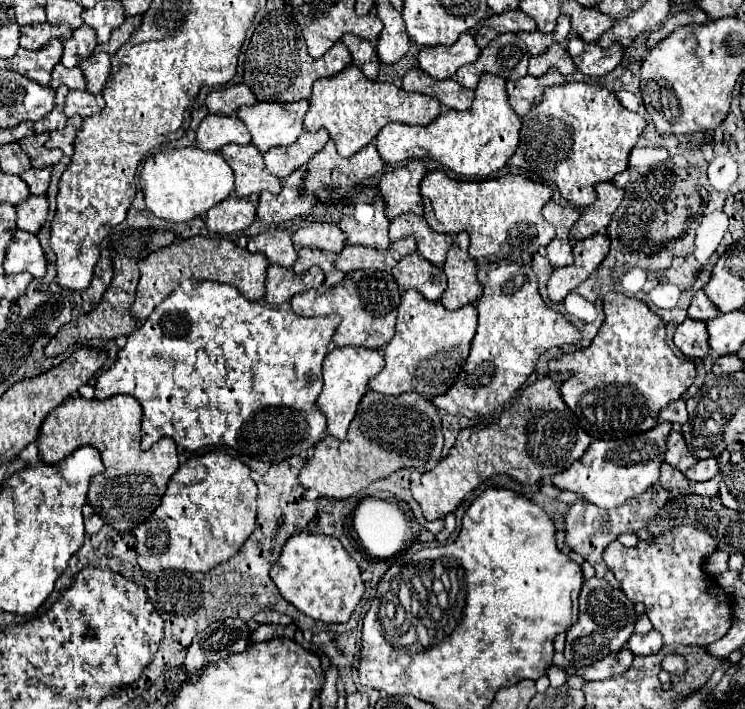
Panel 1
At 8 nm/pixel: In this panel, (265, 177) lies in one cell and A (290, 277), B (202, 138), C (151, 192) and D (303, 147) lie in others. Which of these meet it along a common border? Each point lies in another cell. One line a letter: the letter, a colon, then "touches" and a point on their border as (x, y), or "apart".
A: apart
B: touches (235, 143)
C: touches (229, 167)
D: touches (270, 171)

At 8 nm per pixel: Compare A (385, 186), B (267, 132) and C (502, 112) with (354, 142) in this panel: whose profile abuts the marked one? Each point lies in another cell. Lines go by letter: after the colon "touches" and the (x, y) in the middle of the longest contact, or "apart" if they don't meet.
A: apart
B: touches (305, 114)
C: touches (405, 123)

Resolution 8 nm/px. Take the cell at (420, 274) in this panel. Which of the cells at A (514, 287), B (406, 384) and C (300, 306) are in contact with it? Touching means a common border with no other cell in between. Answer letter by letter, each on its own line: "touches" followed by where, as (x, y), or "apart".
A: apart
B: touches (421, 294)
C: touches (396, 281)

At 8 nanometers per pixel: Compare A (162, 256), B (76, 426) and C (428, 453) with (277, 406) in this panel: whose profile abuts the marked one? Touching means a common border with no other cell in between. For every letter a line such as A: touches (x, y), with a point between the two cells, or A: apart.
A: touches (204, 280)
B: touches (140, 421)
C: touches (318, 441)

